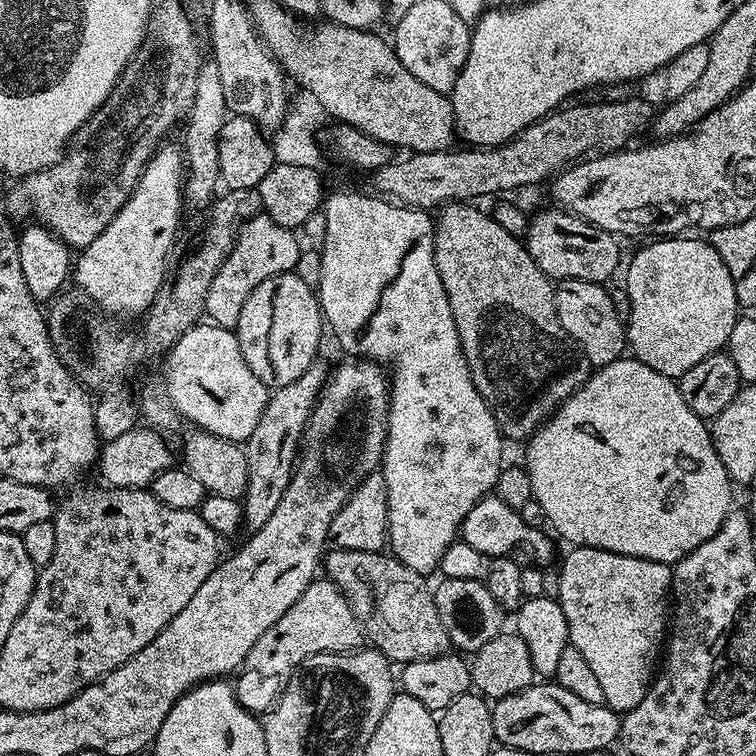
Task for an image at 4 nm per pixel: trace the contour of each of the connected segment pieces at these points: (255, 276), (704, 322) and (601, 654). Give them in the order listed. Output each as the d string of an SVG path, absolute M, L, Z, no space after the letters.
M266 214L259 215L243 221L237 229L236 242L221 270L214 276L204 303L207 317L223 328L235 329L246 298L256 286L267 278L295 271L302 251L302 244L299 244L293 229L278 226Z
M656 238L648 244L628 264L628 281L626 287L630 294L630 318L626 321L626 344L631 355L641 360L650 370L658 370L658 374L679 378L702 362L702 358L710 358L715 352L721 351L727 345L730 338L730 330L734 330L734 322L738 318L738 305L736 303L736 291L734 290L734 278L730 278L730 270L726 270L726 262L718 258L718 250L714 250L707 239L704 240L680 240L684 238Z
M579 546L571 549L572 553L561 562L558 568L560 580L559 602L562 606L562 614L566 614L566 626L568 627L568 643L574 645L586 658L586 663L592 667L593 673L602 685L602 698L608 707L621 714L634 710L642 698L646 698L648 688L652 685L653 679L658 671L658 661L662 656L662 645L666 640L666 629L670 624L670 589L672 587L672 568L662 562L650 562L646 558L634 558L626 554L614 554L610 550L601 548L581 548Z

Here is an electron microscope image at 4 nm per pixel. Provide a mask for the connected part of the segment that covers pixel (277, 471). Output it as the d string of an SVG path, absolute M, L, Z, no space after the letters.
M312 364L306 374L302 374L302 378L290 382L290 386L275 389L269 395L266 410L258 426L254 426L254 434L250 434L243 445L248 467L248 485L242 497L243 527L248 528L249 533L266 526L270 514L274 514L274 506L278 506L278 502L282 502L282 494L286 494L286 486L296 467L304 430L308 426L308 419L312 417L312 408L330 375L329 369L324 369L322 364Z

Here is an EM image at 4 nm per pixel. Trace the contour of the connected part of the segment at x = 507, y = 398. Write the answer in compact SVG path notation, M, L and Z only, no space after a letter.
M453 202L439 209L434 224L436 265L448 295L460 345L472 371L472 381L490 406L501 433L509 441L527 441L590 375L588 359L558 322L556 289L547 274L530 258L525 241L498 226L495 215L479 212L468 202Z

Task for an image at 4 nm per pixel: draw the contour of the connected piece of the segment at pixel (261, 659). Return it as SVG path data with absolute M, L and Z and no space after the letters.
M317 578L302 598L298 598L298 602L294 602L294 606L290 606L290 610L258 638L258 642L254 642L250 654L246 654L238 672L240 681L234 684L238 702L248 712L267 714L280 701L284 688L306 657L323 652L351 652L359 649L361 644L360 624L346 598L331 580Z

